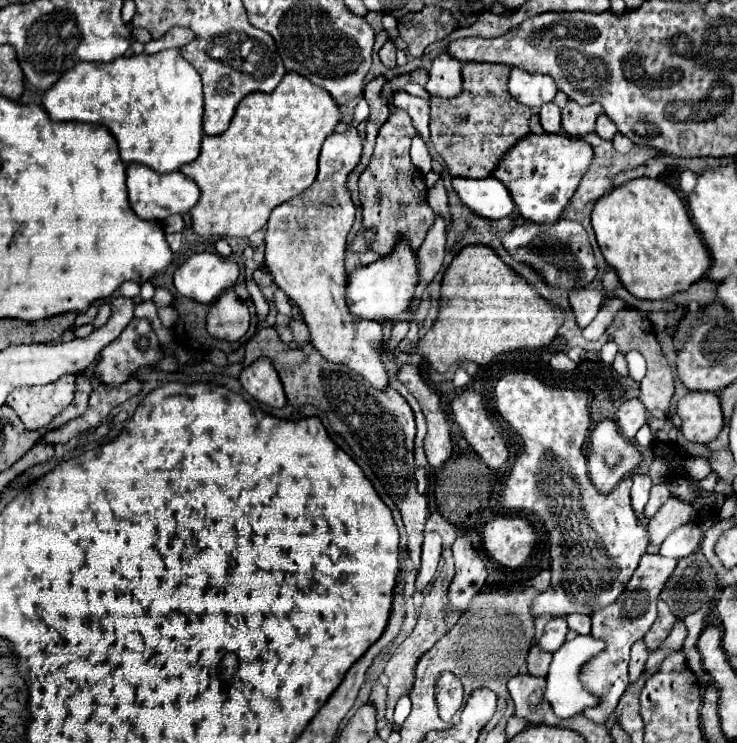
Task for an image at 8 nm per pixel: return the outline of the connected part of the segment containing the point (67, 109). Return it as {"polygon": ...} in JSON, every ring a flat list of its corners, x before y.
{"polygon":[[166,49,156,55,120,57,112,63,78,63,56,83,56,87,52,87,52,91,44,93,42,105,52,121,82,121,108,127,118,141,120,157,126,165,138,163,166,175,192,163,200,155,200,141,204,137,202,81,198,71,180,57,178,49]]}

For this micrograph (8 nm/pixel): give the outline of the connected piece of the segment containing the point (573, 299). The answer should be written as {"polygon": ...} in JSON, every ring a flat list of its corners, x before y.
{"polygon":[[598,279,580,289,570,291,570,305,574,309,574,315,580,327,586,327,596,317,604,299,606,299,606,291,602,289]]}

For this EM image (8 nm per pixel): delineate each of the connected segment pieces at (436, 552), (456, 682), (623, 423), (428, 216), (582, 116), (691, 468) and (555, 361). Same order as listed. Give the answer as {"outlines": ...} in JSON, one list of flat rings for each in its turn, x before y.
{"outlines":[[[424,533,424,545,422,545,422,565,418,569,418,579,416,579,416,589,424,591,430,581,434,579,438,561,442,553,442,539,438,533]],[[444,673,436,685,436,701,440,707,440,717,450,723,454,719,454,715,458,713,458,709,462,707,462,683,460,683,460,679,456,679,450,673]],[[628,399,619,408,616,423,626,439,634,439,636,431,646,423,646,417,648,417,646,407,638,399]],[[394,107,388,121,380,127,370,165,358,179,364,217,362,225,378,229,378,239,372,243,372,249,380,255,388,255,400,235,406,235,412,247,418,249,434,219,434,211,426,203,424,177,410,161,410,141,414,135,416,131,410,115,404,109]],[[568,101,562,109,562,131,570,137,584,137,594,131,594,123,600,113,600,103,590,103,582,107,574,101]],[[692,457,692,459,686,461,686,471,696,481,702,481,712,471,712,467,710,467,710,461,708,459,704,459,704,457]],[[552,353,550,365,552,365,556,371,572,371,572,369,576,367,576,363,574,363,566,353]]]}

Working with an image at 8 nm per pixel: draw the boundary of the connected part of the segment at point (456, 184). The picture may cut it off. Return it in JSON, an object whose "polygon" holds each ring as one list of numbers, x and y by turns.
{"polygon":[[494,175,484,179,452,177,452,187,466,207,486,219,502,219,514,211,508,187]]}

